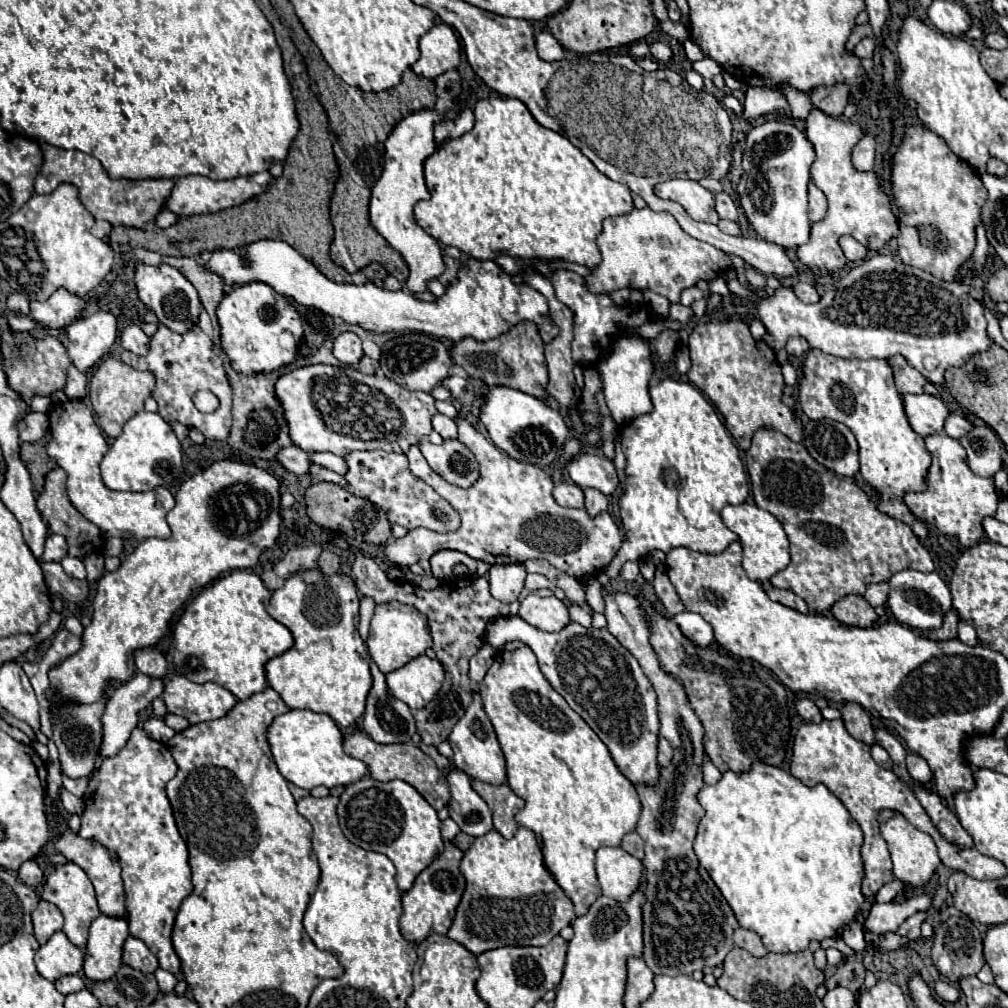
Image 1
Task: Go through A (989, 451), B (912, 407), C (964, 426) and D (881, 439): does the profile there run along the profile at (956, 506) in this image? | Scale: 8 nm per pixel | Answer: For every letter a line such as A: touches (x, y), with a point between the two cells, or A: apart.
A: touches (968, 462)
B: touches (933, 433)
C: touches (950, 436)
D: touches (919, 490)

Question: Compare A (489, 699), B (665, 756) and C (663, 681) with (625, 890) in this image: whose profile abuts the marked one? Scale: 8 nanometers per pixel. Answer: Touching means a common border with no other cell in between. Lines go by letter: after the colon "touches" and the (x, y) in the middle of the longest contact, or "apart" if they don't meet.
A: touches (595, 866)
B: apart
C: touches (643, 869)

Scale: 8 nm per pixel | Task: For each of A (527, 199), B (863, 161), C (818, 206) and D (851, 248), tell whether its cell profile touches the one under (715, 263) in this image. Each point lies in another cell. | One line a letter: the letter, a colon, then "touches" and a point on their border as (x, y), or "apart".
A: touches (600, 232)
B: apart
C: apart
D: apart

